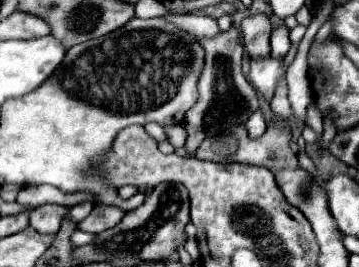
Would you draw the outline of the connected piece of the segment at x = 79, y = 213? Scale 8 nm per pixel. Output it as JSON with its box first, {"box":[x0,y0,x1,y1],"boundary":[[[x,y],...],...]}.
{"box":[67,203,93,223],"boundary":[[[81,203],[81,205],[71,207],[71,209],[69,209],[69,213],[67,213],[67,217],[71,217],[75,223],[79,223],[81,219],[85,219],[85,217],[91,213],[91,209],[93,209],[93,205],[91,205],[91,203]]]}

